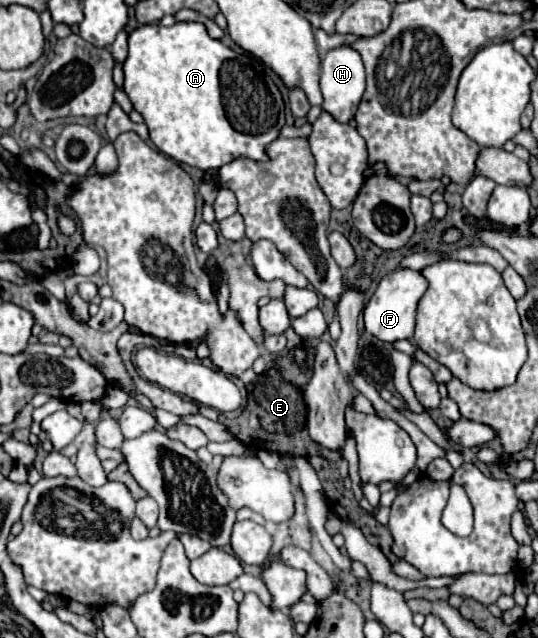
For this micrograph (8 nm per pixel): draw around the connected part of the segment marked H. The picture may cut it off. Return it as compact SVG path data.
M341 46L335 50L329 50L327 56L321 62L321 80L319 80L321 92L323 92L323 110L329 112L337 122L347 124L361 102L361 96L365 92L365 68L361 62L361 56L351 46Z

